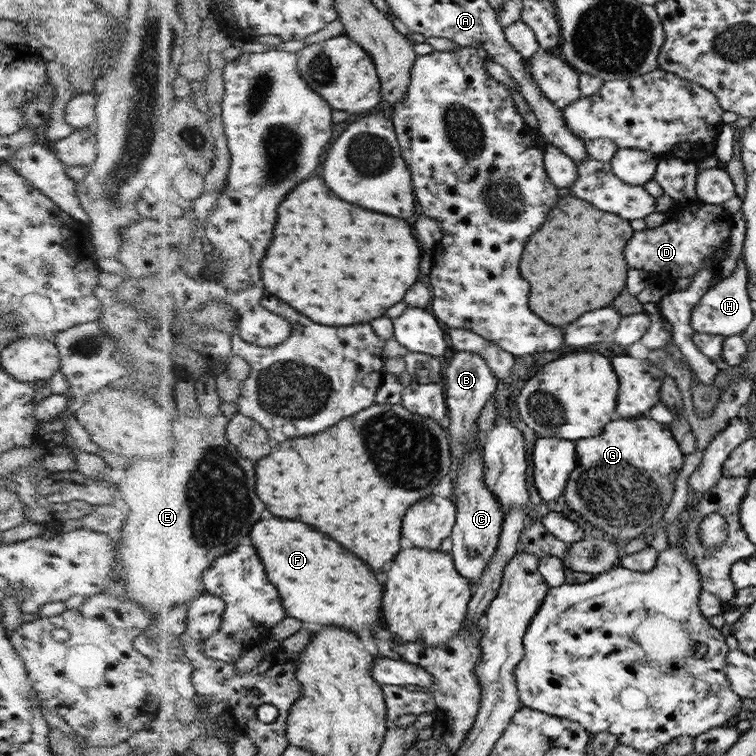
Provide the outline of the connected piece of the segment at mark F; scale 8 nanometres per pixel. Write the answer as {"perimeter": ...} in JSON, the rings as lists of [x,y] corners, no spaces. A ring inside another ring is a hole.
{"perimeter":[[[276,516],[272,520],[260,522],[255,528],[250,542],[259,550],[271,581],[279,587],[289,616],[303,621],[304,624],[310,622],[322,624],[324,627],[346,627],[351,628],[355,633],[360,632],[362,628],[367,628],[375,634],[374,626],[382,626],[386,630],[387,619],[383,613],[385,586],[380,584],[378,576],[362,558],[358,558],[354,552],[344,548],[340,542],[314,530],[306,522],[292,522]]]}

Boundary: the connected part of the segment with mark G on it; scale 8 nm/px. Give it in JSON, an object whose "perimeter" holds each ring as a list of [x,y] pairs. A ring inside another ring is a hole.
{"perimeter":[[[649,415],[633,417],[634,420],[614,420],[608,424],[608,430],[596,438],[576,441],[576,450],[580,450],[576,474],[572,474],[572,482],[568,482],[568,492],[564,493],[567,508],[578,512],[590,524],[602,529],[609,536],[632,539],[640,536],[646,528],[654,526],[666,514],[674,494],[674,482],[684,464],[682,447],[672,436],[672,431],[663,423],[656,422]]]}

